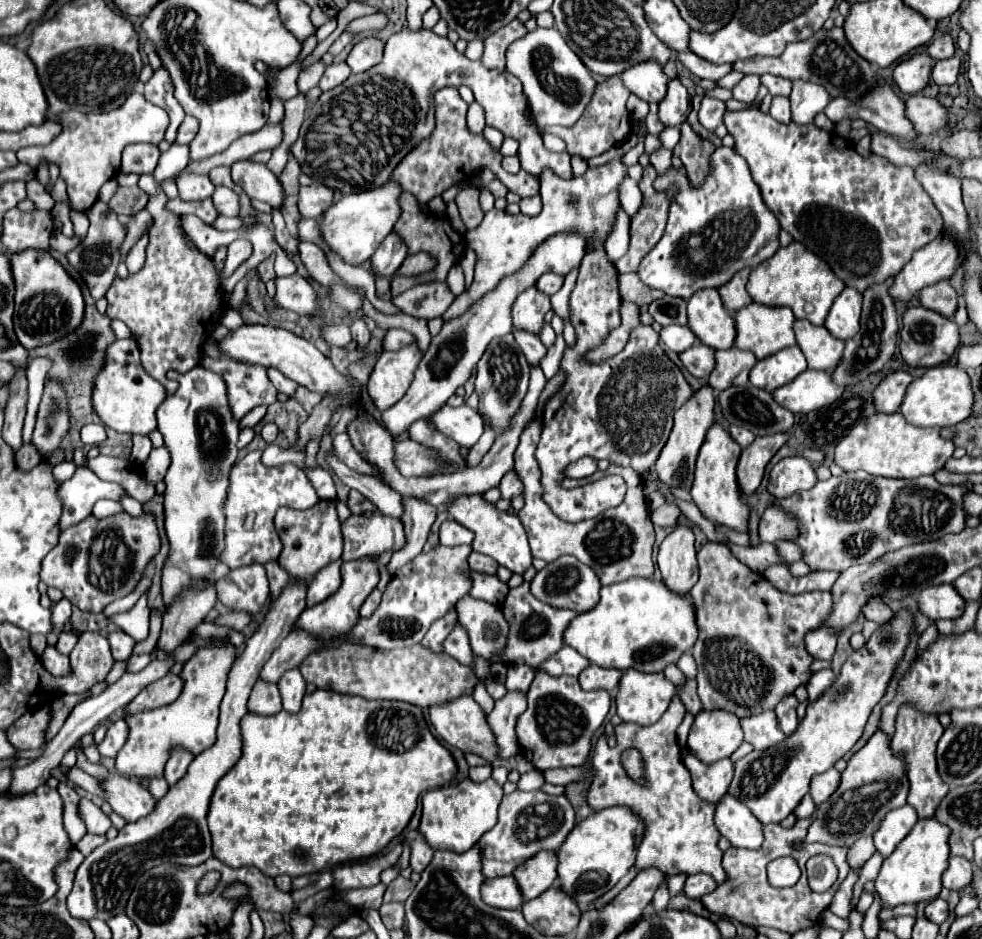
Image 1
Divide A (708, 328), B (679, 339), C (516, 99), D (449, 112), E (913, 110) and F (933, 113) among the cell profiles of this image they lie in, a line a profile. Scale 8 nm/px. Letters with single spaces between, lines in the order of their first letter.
A
B
C
D
E F

